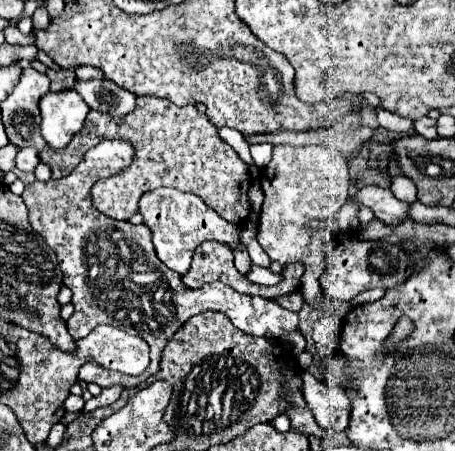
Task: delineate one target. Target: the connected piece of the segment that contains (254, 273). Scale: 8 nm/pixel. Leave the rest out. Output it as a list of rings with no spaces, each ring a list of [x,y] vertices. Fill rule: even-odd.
[[[251,264],[247,278],[249,278],[251,282],[265,284],[265,286],[271,286],[271,284],[277,284],[277,282],[281,282],[281,280],[283,280],[283,274],[271,272],[271,268],[263,268],[263,266],[255,266],[255,264]]]

